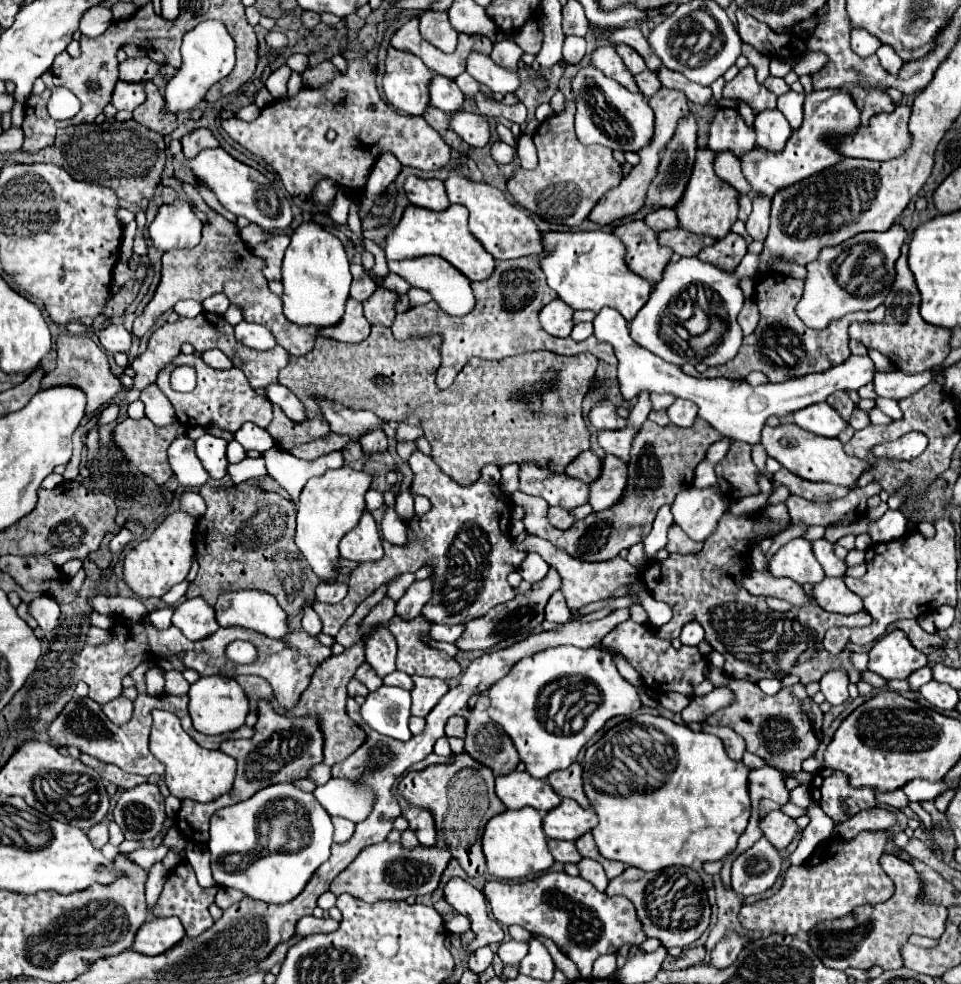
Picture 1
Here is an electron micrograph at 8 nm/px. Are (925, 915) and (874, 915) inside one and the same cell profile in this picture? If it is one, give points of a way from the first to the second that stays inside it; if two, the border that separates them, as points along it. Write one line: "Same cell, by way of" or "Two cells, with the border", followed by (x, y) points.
Same cell, by way of (900, 917)

